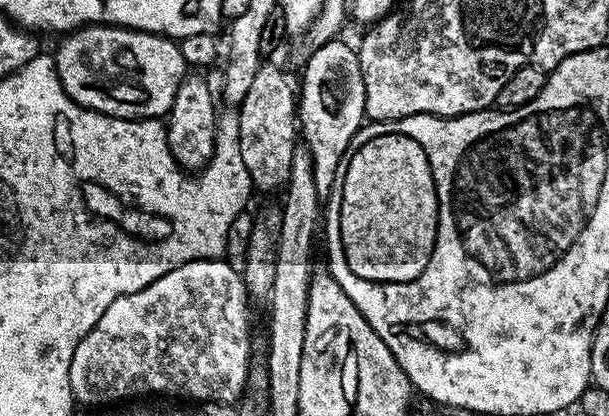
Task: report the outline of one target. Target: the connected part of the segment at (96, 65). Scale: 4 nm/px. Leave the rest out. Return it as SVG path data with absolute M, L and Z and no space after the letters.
M87 24L84 28L75 28L73 32L67 32L61 37L58 44L58 52L53 53L54 65L58 71L58 77L62 83L62 89L75 100L81 108L90 108L93 112L99 112L105 116L115 116L121 120L153 120L167 115L176 98L176 92L180 90L183 78L188 74L188 65L184 62L184 54L181 47L171 37L158 36L154 32L138 32L134 28L120 28L113 24Z

